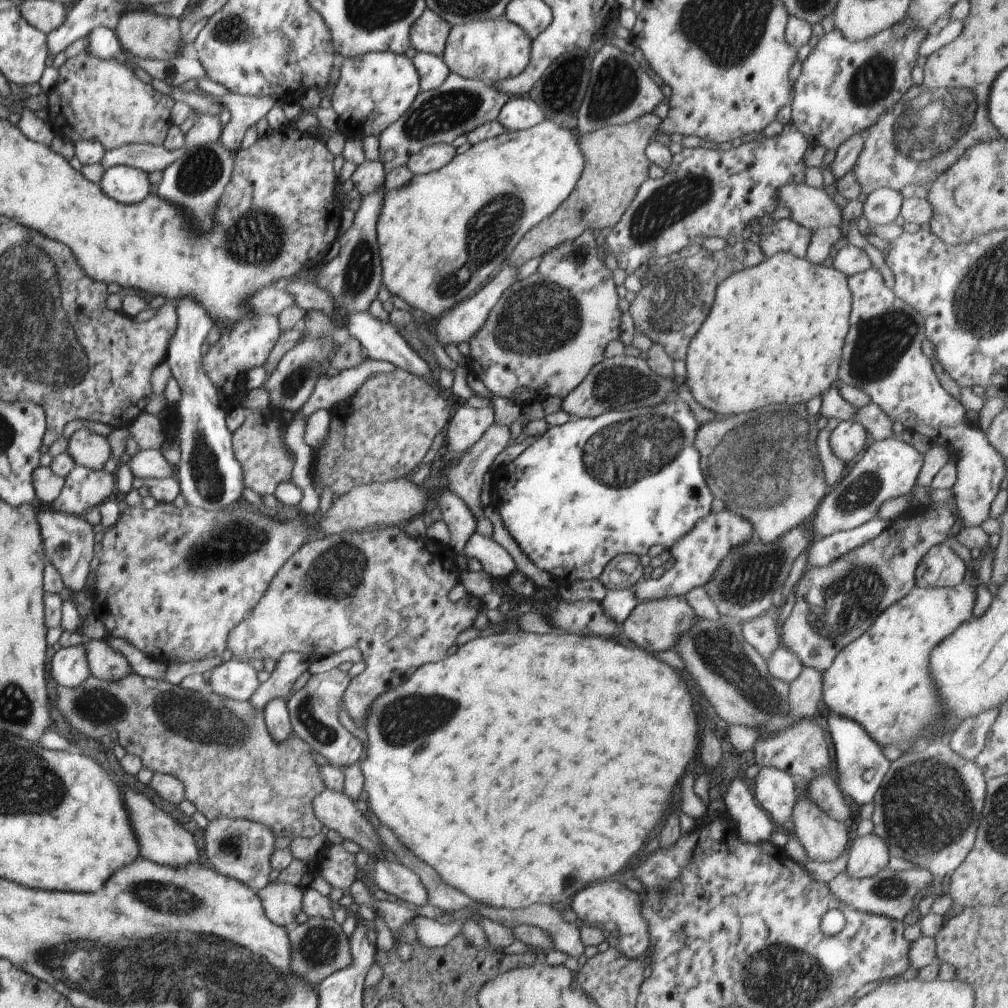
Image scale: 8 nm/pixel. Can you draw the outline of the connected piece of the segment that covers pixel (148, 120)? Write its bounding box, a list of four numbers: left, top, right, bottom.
[48,52,175,151]

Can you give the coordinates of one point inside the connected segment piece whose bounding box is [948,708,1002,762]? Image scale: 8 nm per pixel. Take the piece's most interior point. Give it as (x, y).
(969, 738)

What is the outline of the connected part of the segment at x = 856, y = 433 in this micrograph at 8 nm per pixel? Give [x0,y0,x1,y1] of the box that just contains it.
[829,421,866,463]

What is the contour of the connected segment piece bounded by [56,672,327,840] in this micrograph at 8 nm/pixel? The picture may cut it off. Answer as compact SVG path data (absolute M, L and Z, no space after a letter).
M133 672L114 682L106 682L90 674L90 676L84 679L84 682L75 687L70 688L57 685L56 690L58 690L58 694L56 694L56 708L58 708L63 720L68 722L72 728L76 728L82 734L95 739L100 739L102 736L106 736L106 734L110 736L112 732L116 732L119 744L125 748L128 754L139 756L143 762L143 768L150 768L154 773L177 776L185 786L185 799L192 802L196 810L201 812L208 820L211 821L216 817L252 819L269 826L269 829L273 830L275 838L282 838L284 836L284 838L289 838L290 840L296 837L310 838L316 836L322 830L323 824L319 818L316 818L313 811L313 801L321 792L324 792L327 786L321 775L321 766L318 765L316 758L314 758L315 750L303 738L296 736L294 732L282 742L277 741L267 729L263 712L258 710L249 700L235 701L234 699L216 694L213 689L205 692L189 691L183 686L173 685L168 681L157 681L141 677Z

